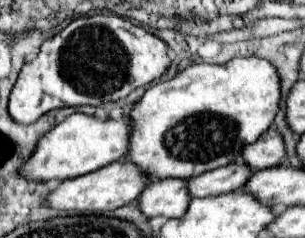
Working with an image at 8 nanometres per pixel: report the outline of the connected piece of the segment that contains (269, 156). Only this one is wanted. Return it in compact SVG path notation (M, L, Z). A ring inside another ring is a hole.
M270 126L254 144L244 146L242 156L244 156L244 162L250 164L254 170L278 166L286 156L284 138L276 130L276 126Z

